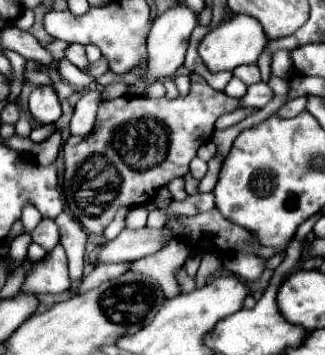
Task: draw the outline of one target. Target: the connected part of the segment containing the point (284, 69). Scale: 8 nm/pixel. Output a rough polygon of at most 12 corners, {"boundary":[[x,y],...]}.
{"boundary":[[277,51],[271,75],[287,79],[293,67],[289,51]]}

